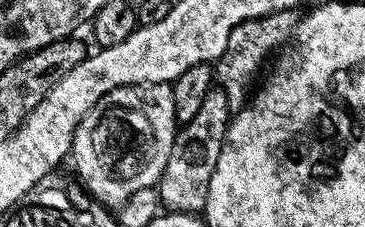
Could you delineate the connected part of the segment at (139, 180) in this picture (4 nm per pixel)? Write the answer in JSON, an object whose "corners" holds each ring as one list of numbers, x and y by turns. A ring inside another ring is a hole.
{"corners":[[144,82,140,86,120,86,116,90,111,90,106,96,102,96,102,100,98,100,98,104,94,104,94,108,90,108,90,112,86,112,86,116,78,124,76,135,72,141,70,162,76,165,76,170,80,173,81,180,88,185,89,192,93,194,89,195,91,195,97,203,103,204,108,208,119,208,134,192,142,192,142,188,150,188,159,183,162,172,166,168,166,160,170,160,170,148,176,139,177,129,178,123,174,116,174,96,172,95,172,87,169,83]]}

